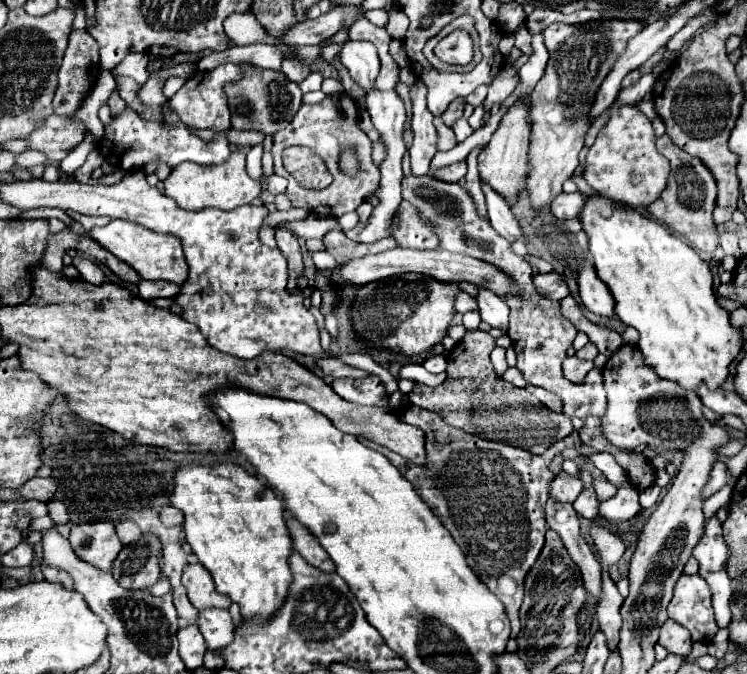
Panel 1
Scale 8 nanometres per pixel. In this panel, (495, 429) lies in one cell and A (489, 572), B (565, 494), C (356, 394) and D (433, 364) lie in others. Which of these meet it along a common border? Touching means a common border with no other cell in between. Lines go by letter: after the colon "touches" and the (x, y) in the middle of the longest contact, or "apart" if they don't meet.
A: touches (484, 437)
B: apart
C: apart
D: touches (446, 362)

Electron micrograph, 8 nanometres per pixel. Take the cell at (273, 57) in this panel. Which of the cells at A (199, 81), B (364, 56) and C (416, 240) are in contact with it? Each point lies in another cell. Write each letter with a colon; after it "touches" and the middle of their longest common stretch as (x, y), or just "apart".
A: touches (223, 63)
B: apart
C: apart

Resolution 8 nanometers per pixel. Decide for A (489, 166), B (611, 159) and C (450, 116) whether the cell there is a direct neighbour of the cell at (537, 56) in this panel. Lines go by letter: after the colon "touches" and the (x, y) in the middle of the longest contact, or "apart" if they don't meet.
A: touches (514, 103)
B: apart
C: apart

